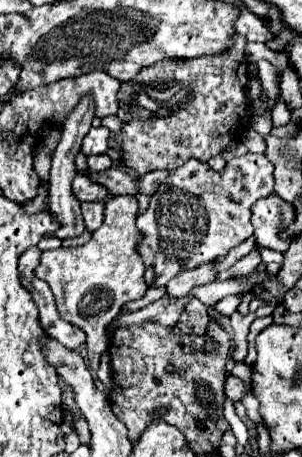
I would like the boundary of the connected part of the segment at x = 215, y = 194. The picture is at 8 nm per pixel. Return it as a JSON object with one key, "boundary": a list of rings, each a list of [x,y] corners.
{"boundary":[[[247,153],[243,157],[235,157],[227,161],[223,171],[213,171],[207,163],[197,159],[189,159],[185,165],[173,169],[165,181],[161,181],[159,189],[151,195],[149,209],[137,217],[137,229],[143,235],[137,243],[137,253],[145,263],[145,281],[149,287],[167,285],[177,273],[185,269],[193,269],[201,261],[217,261],[225,257],[233,247],[243,243],[249,235],[253,235],[251,225],[251,207],[257,199],[267,197],[273,191],[273,165],[265,155]]]}

